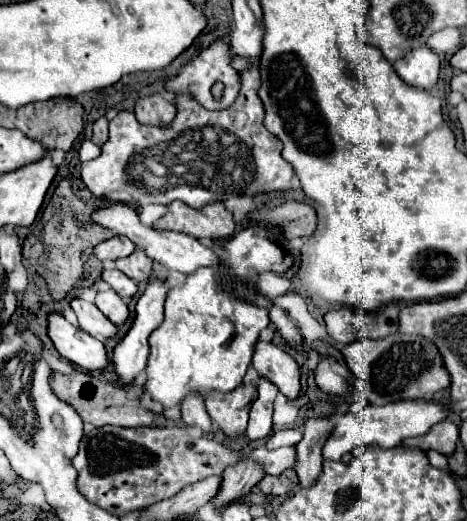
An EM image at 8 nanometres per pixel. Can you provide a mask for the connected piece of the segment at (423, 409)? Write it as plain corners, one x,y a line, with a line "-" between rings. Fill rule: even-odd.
424,399
396,401
396,403
388,403
384,407
376,407
376,405
366,403
358,413
328,417
328,421
332,423
332,431
330,431
328,439
324,441
322,457
332,459
332,461
340,461
344,453
350,453
352,449
356,449
360,445
378,445
380,449
394,449
396,445
400,445
400,441
404,437
424,435
434,423
444,421
446,415
448,415
448,409
444,409
444,405
424,401

